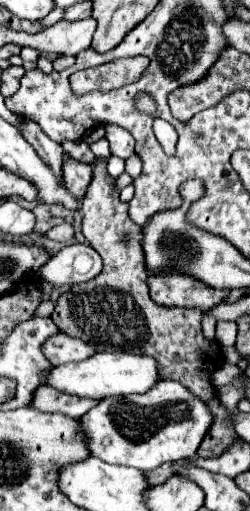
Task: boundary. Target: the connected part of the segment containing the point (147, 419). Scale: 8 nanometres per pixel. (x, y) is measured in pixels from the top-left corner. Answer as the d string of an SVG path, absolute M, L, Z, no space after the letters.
M160 380L152 392L104 398L86 416L82 428L88 434L92 456L118 466L156 470L160 464L192 458L214 424L214 416L198 396L174 380Z

